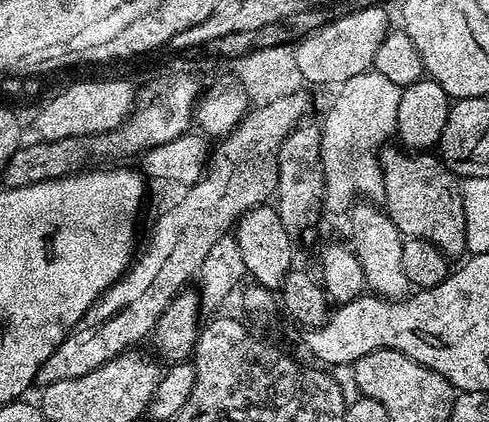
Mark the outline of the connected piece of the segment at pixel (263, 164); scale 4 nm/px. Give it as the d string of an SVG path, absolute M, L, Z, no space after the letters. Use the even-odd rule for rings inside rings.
M302 90L276 98L267 105L250 107L233 131L212 149L211 163L199 182L188 185L181 201L157 220L153 237L145 253L134 259L124 276L100 296L83 314L72 332L39 366L35 381L38 389L48 384L83 378L108 360L128 352L148 337L157 319L186 287L189 279L200 273L211 246L219 242L236 225L245 212L262 207L277 191L277 156L283 141L309 113L308 91ZM185 284L185 285L184 285Z

